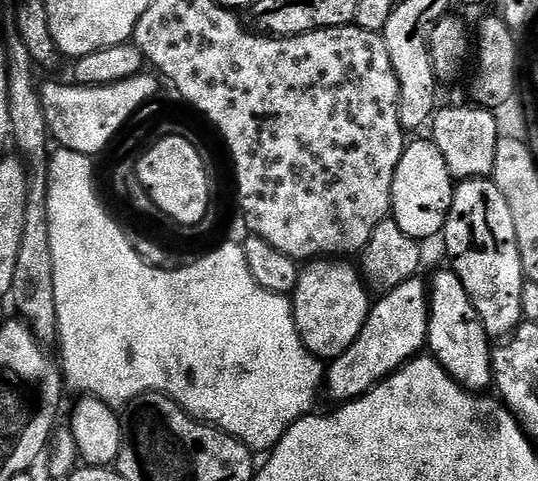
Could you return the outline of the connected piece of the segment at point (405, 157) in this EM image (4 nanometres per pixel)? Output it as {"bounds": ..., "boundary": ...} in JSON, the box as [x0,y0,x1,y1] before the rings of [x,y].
{"bounds":[392,140,455,243],"boundary":[[[411,140],[396,163],[396,175],[392,175],[392,219],[413,241],[426,243],[429,237],[437,238],[446,226],[448,211],[454,198],[455,177],[444,163],[444,155],[434,146],[433,140]]]}

